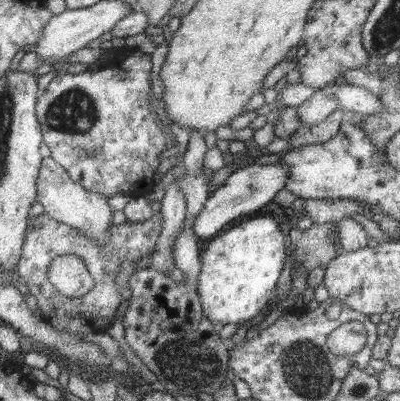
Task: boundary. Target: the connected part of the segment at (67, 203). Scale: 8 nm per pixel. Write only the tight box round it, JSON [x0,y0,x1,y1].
[39,157,114,247]

